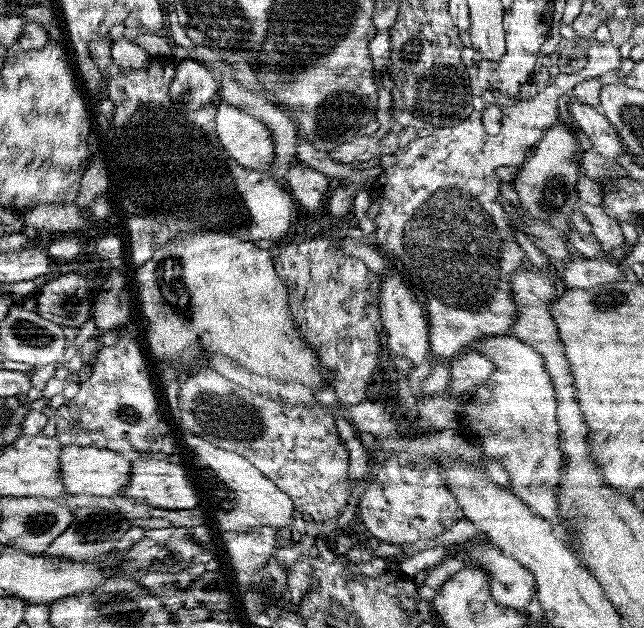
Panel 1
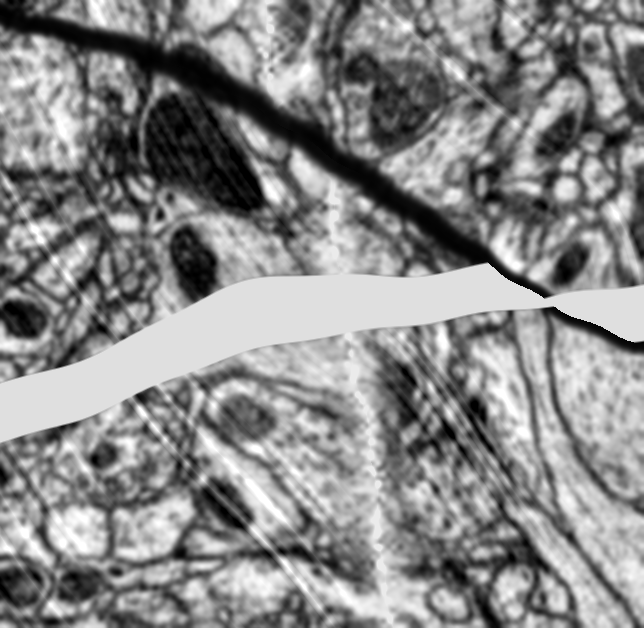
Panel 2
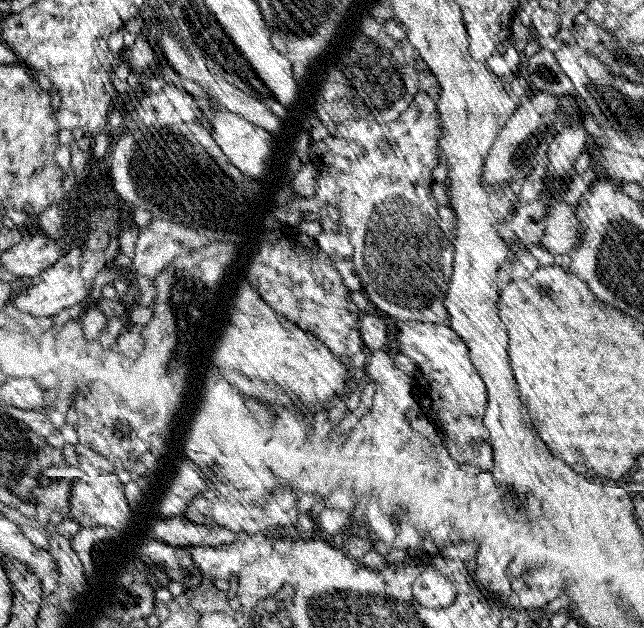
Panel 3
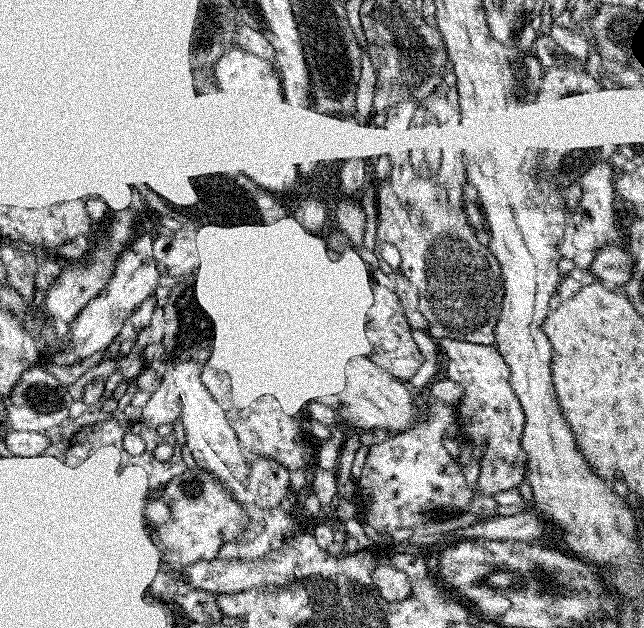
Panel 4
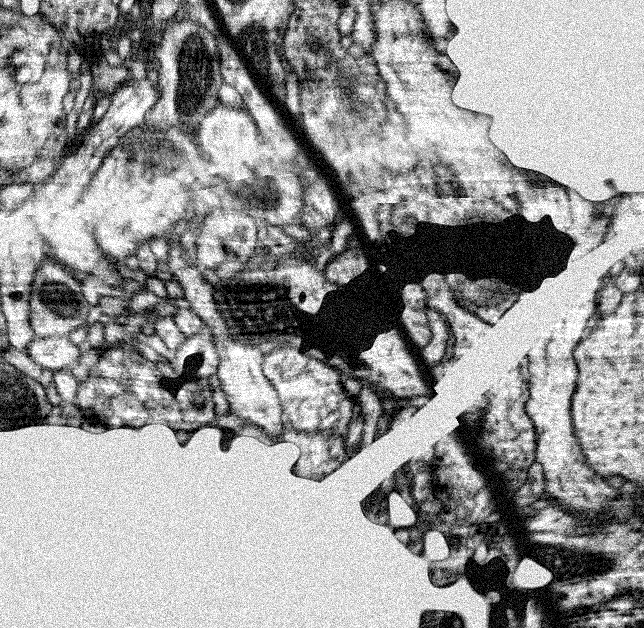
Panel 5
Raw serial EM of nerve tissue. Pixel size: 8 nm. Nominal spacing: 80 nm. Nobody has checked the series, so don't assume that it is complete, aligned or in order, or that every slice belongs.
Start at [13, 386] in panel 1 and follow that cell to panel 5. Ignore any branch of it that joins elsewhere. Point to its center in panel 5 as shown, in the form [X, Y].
[51, 353]

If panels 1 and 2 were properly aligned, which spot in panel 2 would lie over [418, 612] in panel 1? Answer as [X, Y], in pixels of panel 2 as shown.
[464, 612]

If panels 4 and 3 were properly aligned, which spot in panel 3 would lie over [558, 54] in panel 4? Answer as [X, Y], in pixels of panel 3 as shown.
[547, 71]

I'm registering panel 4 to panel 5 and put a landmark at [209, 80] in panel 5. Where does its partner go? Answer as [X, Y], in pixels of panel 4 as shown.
[231, 26]

